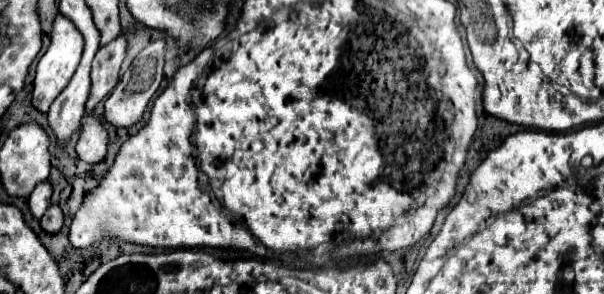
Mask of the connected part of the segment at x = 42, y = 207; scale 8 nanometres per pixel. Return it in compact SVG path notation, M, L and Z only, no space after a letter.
M50 180L40 182L40 186L36 186L36 190L28 198L28 206L30 206L32 216L42 218L42 214L50 206L50 196L52 196L52 184L50 184Z

